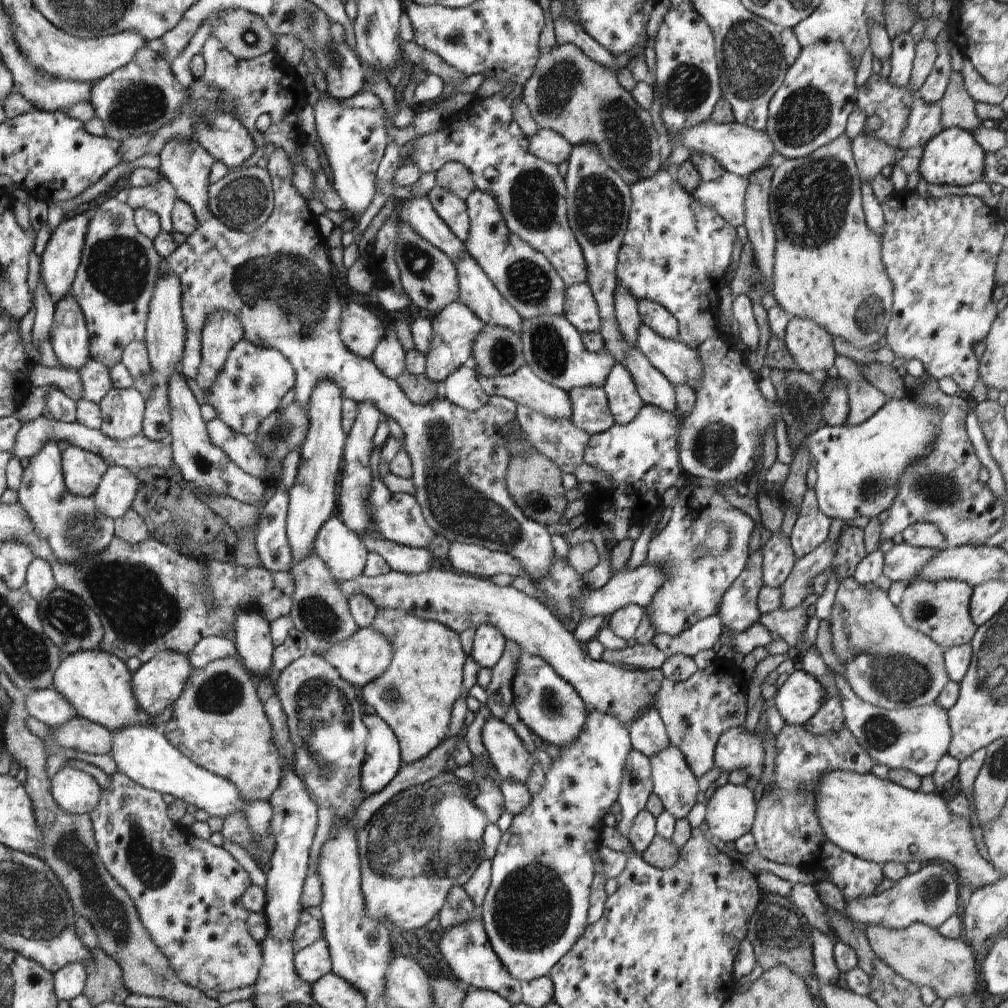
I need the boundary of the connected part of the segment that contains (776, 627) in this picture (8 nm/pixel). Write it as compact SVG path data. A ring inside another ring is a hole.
M799 605L790 611L777 609L761 614L759 623L770 633L776 632L776 634L779 634L793 652L798 640L800 640L800 636L806 632L808 620L810 618L807 610Z

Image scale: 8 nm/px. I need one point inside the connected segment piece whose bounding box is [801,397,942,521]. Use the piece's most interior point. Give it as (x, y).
(859, 467)

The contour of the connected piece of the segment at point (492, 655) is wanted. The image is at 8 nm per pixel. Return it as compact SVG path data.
M484 624L476 630L474 646L470 657L480 668L492 669L503 658L507 640L498 628Z

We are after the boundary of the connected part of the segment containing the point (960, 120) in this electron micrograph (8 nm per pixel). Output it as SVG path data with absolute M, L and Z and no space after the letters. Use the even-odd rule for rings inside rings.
M952 72L946 92L937 104L942 108L940 124L944 129L957 127L974 134L983 125L983 121L976 114L976 102L968 94L961 72Z

